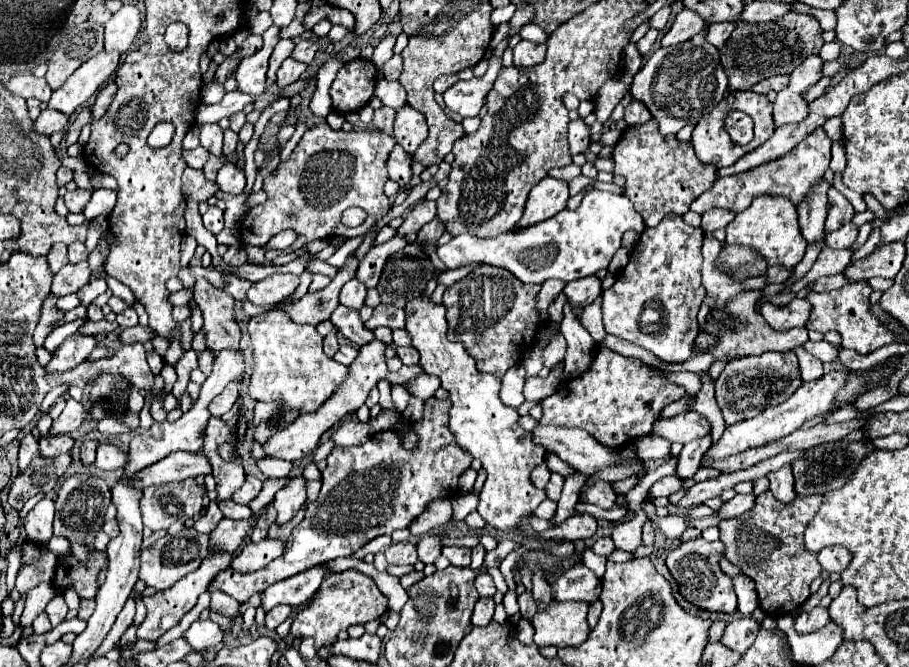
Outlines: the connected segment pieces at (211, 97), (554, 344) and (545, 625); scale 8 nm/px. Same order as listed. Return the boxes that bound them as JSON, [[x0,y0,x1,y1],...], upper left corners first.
[[201,81,225,103],[543,333,565,369],[531,601,591,647]]

